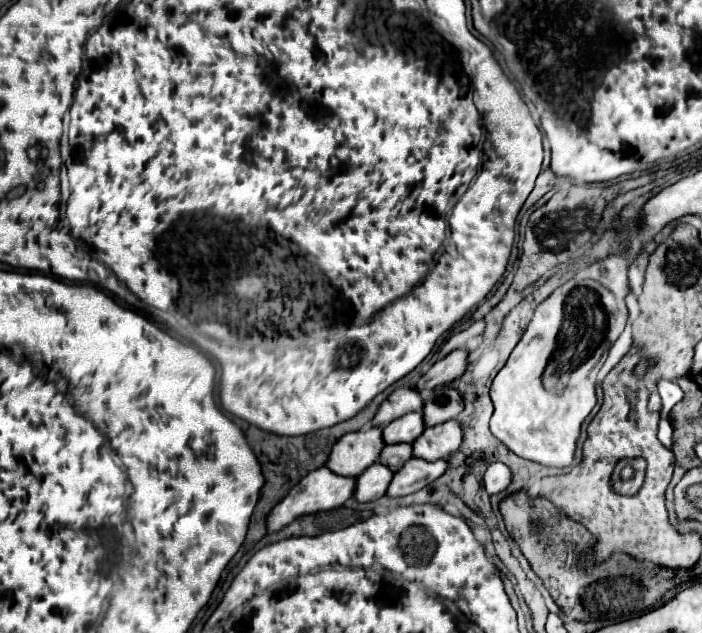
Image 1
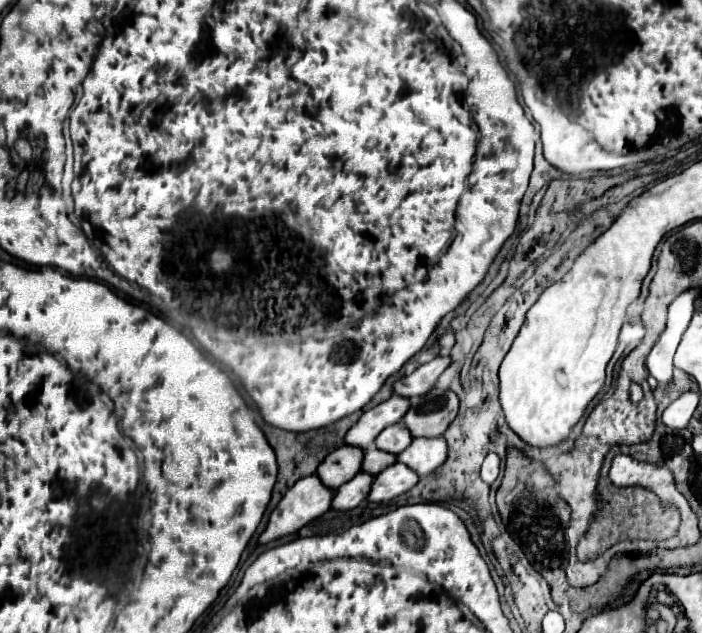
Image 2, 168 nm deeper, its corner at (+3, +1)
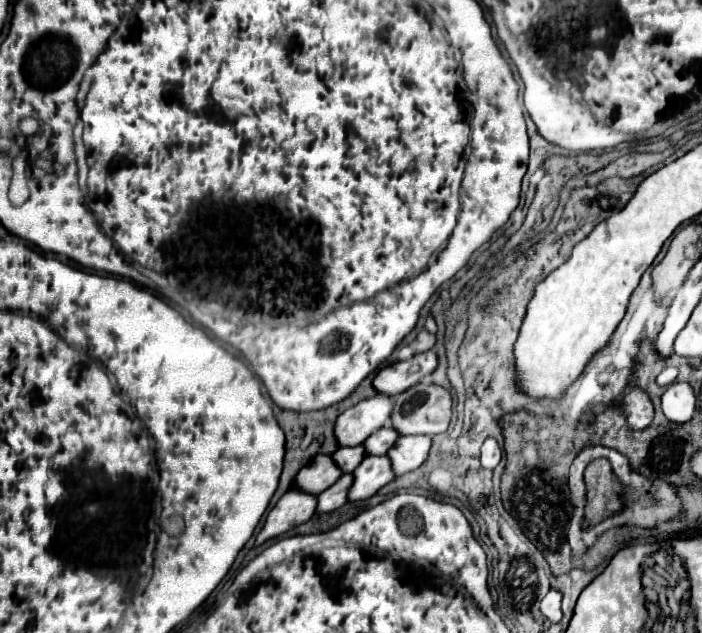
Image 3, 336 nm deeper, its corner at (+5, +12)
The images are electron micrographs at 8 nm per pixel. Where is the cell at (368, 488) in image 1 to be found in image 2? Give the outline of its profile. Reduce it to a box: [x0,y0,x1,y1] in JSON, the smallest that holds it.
[332,471,374,511]

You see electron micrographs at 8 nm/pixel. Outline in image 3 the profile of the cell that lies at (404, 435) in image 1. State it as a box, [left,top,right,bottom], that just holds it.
[364,426,398,456]

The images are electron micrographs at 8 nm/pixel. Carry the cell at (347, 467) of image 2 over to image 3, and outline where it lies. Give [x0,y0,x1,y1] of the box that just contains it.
[294,456,342,496]

